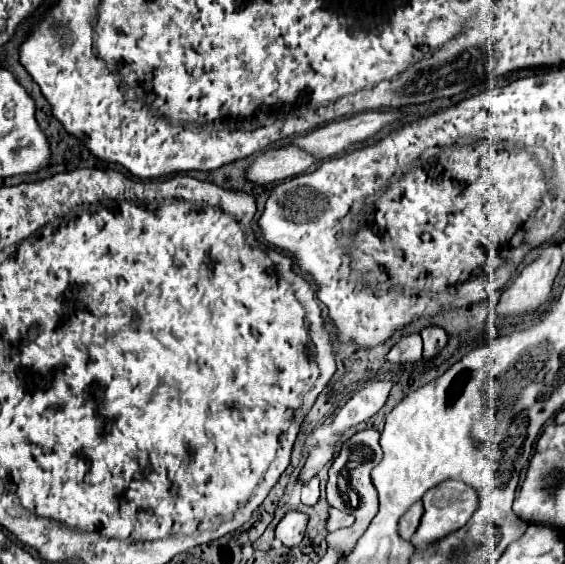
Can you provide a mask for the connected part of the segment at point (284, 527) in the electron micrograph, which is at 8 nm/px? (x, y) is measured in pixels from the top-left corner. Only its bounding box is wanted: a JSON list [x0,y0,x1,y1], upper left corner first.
[275,511,307,547]

